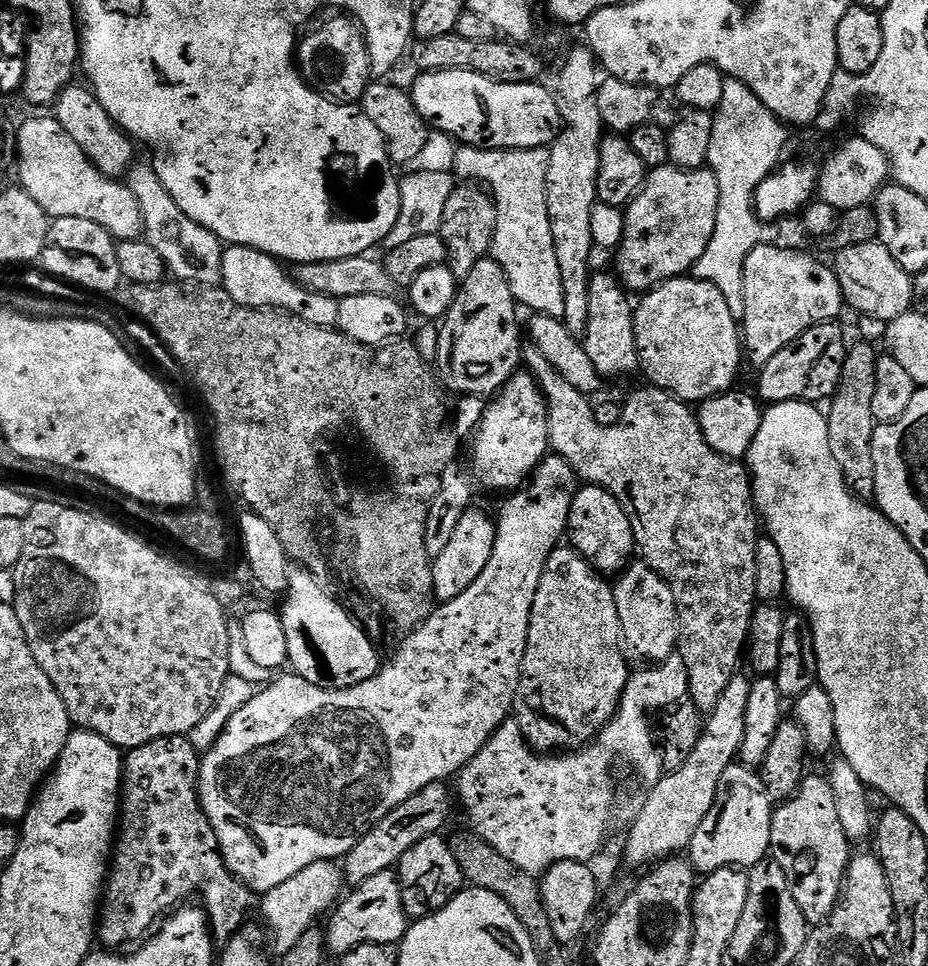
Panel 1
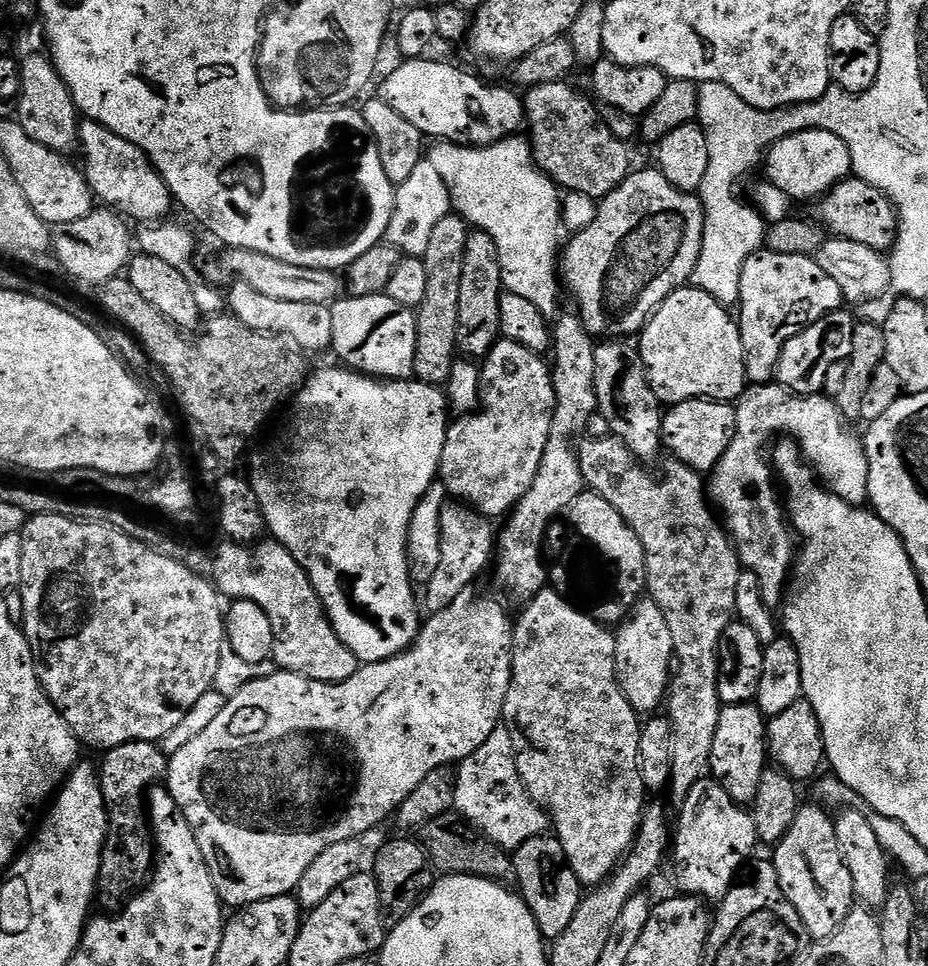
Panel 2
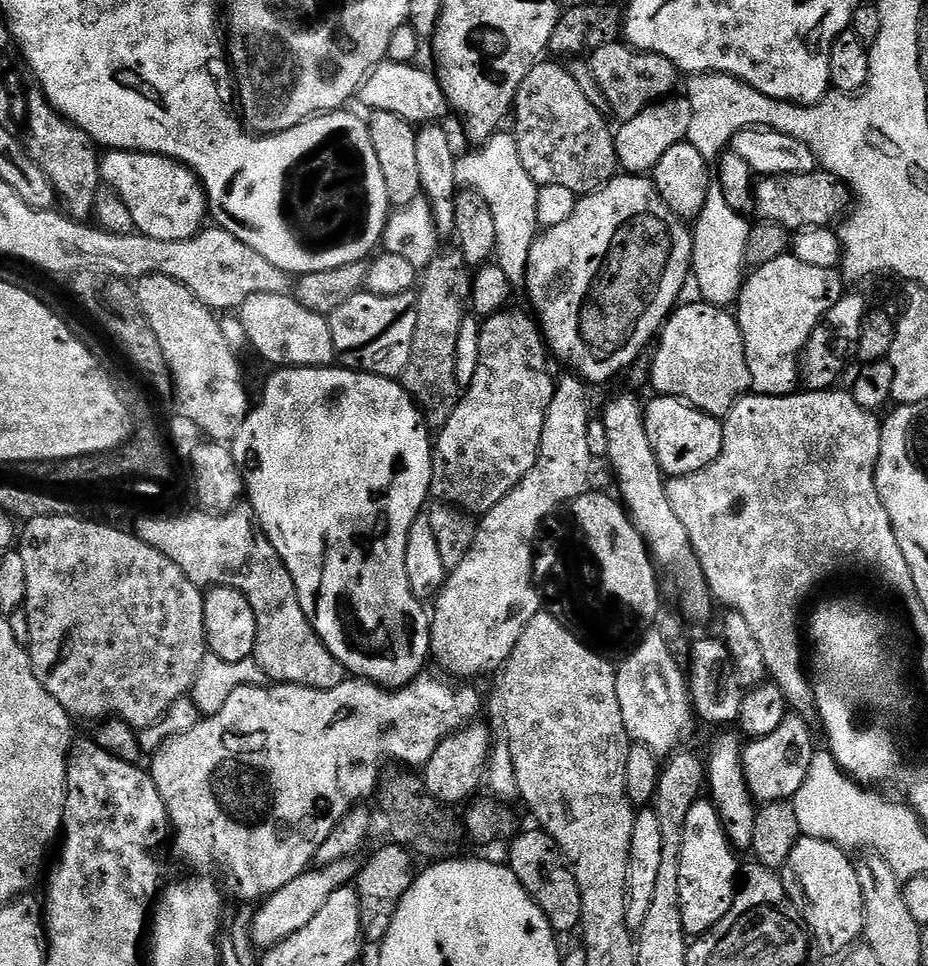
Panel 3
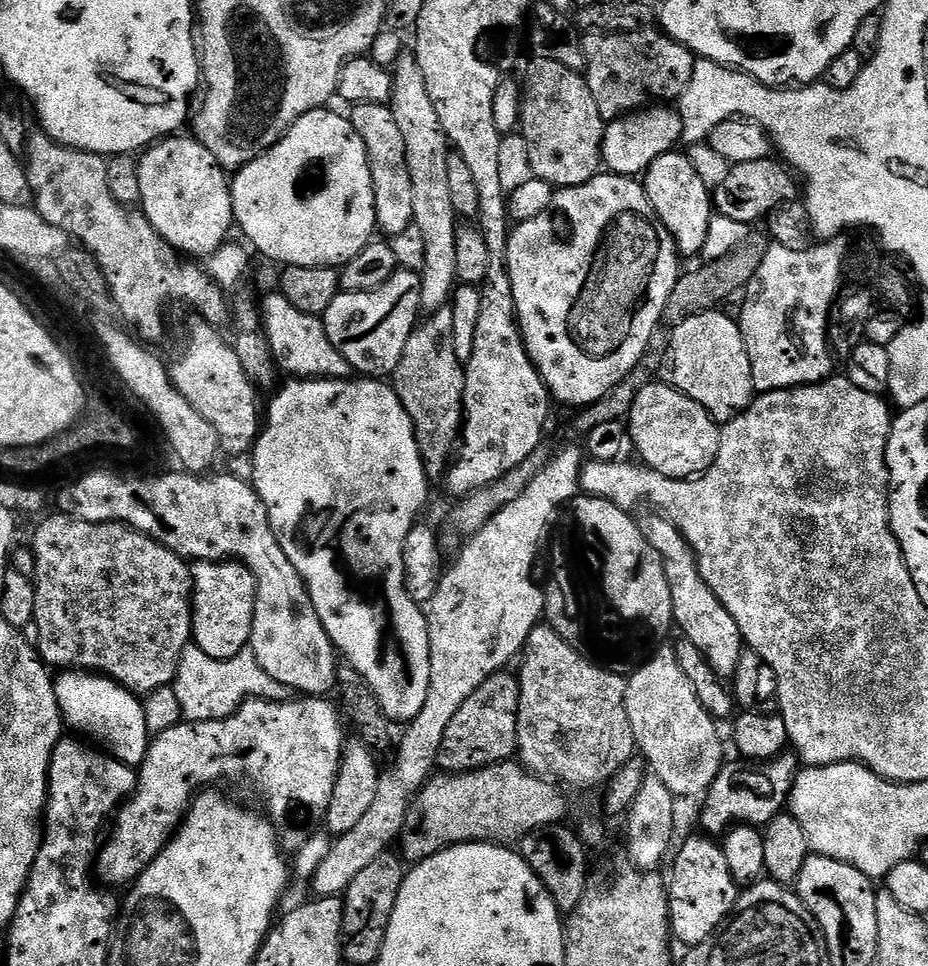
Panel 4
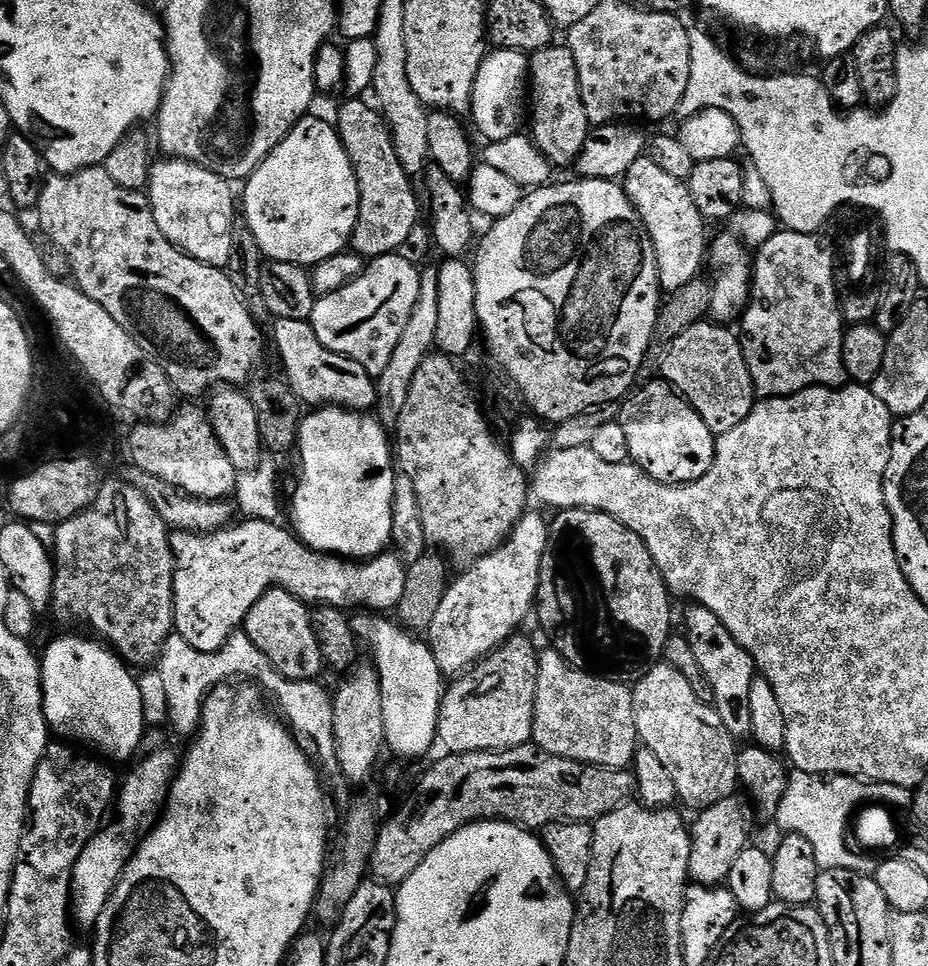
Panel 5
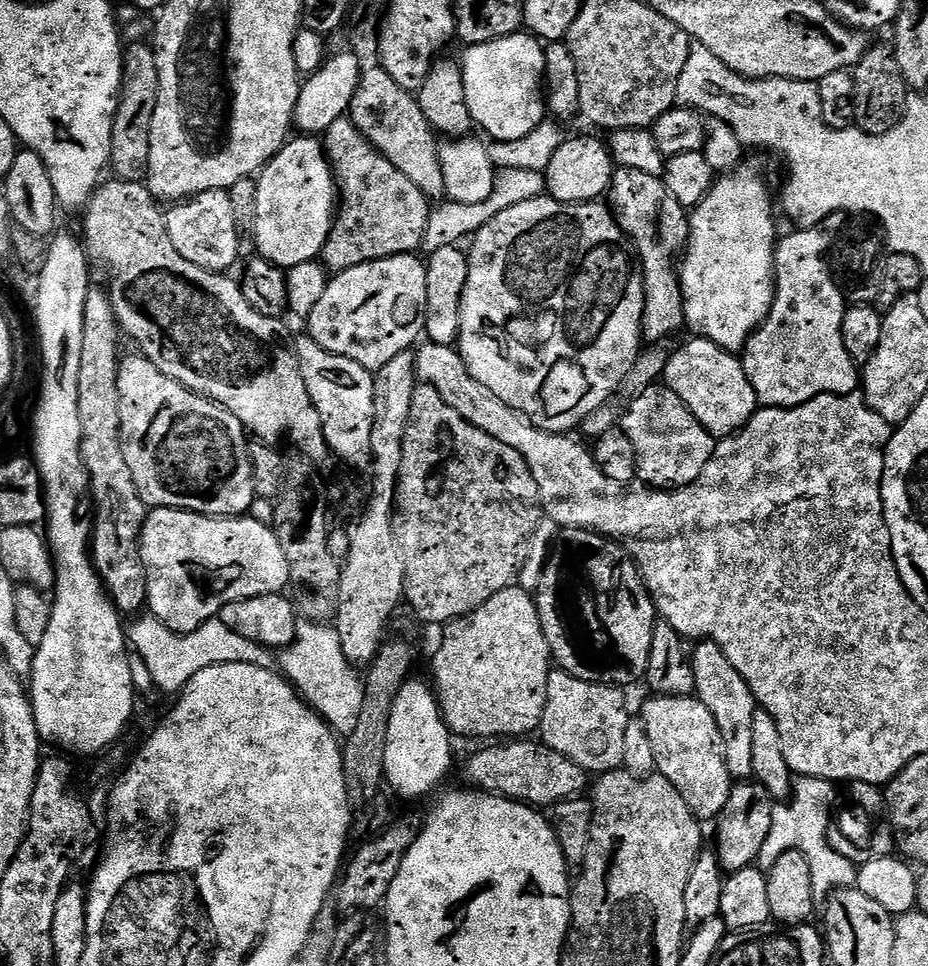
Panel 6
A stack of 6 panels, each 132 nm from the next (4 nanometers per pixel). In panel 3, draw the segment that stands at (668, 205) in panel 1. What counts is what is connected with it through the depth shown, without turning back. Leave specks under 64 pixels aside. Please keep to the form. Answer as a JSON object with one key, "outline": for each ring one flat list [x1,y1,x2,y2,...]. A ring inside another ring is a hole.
{"outline":[[616,174,605,187,600,188,598,194,589,194,577,203,576,210,564,222,545,228,536,236,530,246,526,287,528,286,528,300,532,303,531,311,538,321,538,327,544,337,547,351,560,360,568,360,568,368,576,376,589,385,604,384,616,375,623,373,641,359,640,351,653,343,654,337,661,331,662,325,677,307,676,299,684,288,684,283,689,283,692,271,692,228,660,200,660,195,655,183,647,175]]}

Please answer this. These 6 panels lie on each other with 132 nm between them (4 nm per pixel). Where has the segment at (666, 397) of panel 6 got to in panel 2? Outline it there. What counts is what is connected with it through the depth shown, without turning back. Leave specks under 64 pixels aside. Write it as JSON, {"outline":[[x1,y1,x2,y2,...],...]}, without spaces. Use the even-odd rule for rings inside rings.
{"outline":[[687,400,671,405,663,413,660,425,662,444,665,444,677,461,693,471,708,474,726,454,736,432,736,410,731,403,715,400]]}

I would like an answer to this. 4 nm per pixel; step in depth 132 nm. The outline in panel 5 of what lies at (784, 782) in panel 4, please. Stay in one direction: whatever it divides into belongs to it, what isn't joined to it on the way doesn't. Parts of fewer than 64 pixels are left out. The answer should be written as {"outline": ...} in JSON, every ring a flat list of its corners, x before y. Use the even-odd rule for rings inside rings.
{"outline":[[733,794,714,802,714,806,703,809,696,821,691,821,690,866,688,874,692,884,705,884,708,888,723,885,738,854,749,847,752,836,754,809,743,795]]}

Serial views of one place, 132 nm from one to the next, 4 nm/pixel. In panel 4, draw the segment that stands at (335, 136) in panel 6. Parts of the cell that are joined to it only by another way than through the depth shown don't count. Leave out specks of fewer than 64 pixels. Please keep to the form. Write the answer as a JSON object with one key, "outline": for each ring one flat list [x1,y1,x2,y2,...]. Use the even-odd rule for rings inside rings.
{"outline":[[357,104,351,109,350,123,358,130,358,138,366,146,370,162,370,174,374,182,374,206,376,207,376,227,385,237,402,234,402,230,413,227,414,186,410,186,410,170,406,166,406,144,394,122,391,107,385,104]]}

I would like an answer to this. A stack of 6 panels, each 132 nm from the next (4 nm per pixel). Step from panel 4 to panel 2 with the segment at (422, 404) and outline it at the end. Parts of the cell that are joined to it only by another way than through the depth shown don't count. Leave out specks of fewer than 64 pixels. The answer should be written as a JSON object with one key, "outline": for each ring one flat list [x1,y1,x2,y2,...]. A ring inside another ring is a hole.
{"outline":[[449,214,446,218,442,218,442,222,438,222,438,227,434,229,430,237,430,246,426,246,426,254,423,256,427,286,424,300,416,308,417,332,413,375,423,381,424,384,442,386,452,376,452,366,456,362,456,357,454,357,456,338,460,336,457,322,458,295,461,290,462,262,464,261,464,251,466,250,469,231,469,225,460,214]]}

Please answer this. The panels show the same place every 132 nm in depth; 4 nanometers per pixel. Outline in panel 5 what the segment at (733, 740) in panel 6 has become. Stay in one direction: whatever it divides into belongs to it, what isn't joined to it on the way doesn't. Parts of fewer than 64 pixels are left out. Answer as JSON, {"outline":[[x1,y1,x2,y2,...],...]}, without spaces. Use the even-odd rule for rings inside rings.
{"outline":[[693,603,689,608,692,609,684,616,684,624,688,627,686,635,690,642,690,650,694,650,694,659,698,661,702,674,710,682,710,690,712,691,711,703,715,707,718,718,722,718,722,726,726,726,726,730,732,735,733,740,737,742,747,741,752,734,750,686,752,681,757,679,758,676,756,663,752,661,751,654,745,648,738,646,734,634,730,634,730,630,726,630,726,626,722,626,722,622,718,622,718,614,706,610,701,604,697,603]]}

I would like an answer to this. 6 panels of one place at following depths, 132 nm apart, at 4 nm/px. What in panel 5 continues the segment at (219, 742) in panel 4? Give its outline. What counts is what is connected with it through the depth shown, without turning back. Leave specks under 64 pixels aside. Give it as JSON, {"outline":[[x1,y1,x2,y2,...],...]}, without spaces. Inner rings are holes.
{"outline":[[165,746,145,755,141,764,125,780,123,777,114,800,116,817,113,820,111,817,100,827,92,835,90,842,86,842,82,854,78,854,78,862,74,862,72,871,70,891,70,919,77,929,95,929,110,894,114,894,114,886,119,882,124,867,132,859,138,838,143,837,149,825,157,819,158,806,167,801,168,790,172,786,172,778,176,775,178,767,178,756,175,756,170,748]]}

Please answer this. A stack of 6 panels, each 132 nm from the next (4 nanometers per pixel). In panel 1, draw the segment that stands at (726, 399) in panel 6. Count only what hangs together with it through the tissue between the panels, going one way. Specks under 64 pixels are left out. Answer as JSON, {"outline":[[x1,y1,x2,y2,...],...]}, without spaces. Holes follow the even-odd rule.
{"outline":[[677,278,675,280,665,280,662,284,657,284,655,288,643,293,641,304,637,303,634,308,634,334,636,335,636,345,640,355,640,368,648,375,649,385,661,388,664,392,672,393,681,402,703,402,709,400,711,396,719,396,721,392,727,392,733,387,736,375,740,372,740,352,742,353,742,332,738,327,738,321,734,314,730,314,730,306,726,306,726,298,722,298,722,290,705,280,695,278]]}

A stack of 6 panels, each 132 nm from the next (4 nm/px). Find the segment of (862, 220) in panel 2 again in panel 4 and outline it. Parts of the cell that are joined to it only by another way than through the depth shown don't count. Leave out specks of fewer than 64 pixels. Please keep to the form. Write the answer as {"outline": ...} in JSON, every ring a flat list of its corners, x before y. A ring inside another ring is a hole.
{"outline":[[775,159,731,165,722,184,711,189,715,215,752,226,755,220,763,221,776,209,793,203,798,196,797,177,779,159]]}

